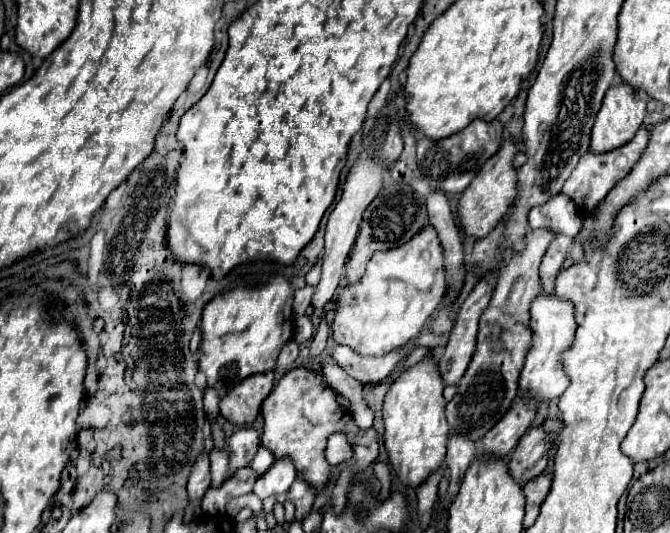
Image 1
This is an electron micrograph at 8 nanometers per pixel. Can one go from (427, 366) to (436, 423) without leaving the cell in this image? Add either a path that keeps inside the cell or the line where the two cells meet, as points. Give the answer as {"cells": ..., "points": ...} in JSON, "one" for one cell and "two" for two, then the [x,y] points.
{"cells":"one","points":[[436,395]]}

